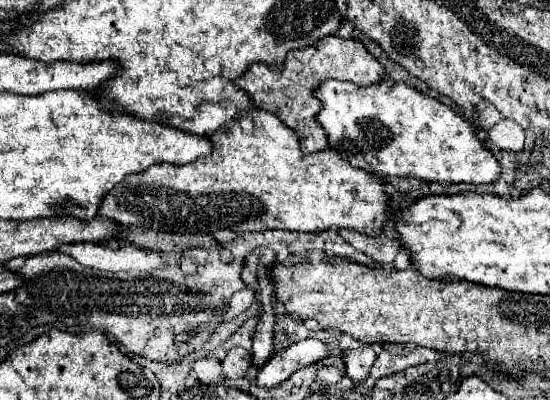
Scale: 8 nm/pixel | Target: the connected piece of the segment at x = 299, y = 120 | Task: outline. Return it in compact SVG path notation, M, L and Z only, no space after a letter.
M325 36L317 40L313 46L291 50L283 66L265 66L265 64L249 66L249 72L237 78L237 86L249 94L249 98L253 100L257 108L273 112L285 126L295 130L295 134L299 136L301 152L311 154L311 152L319 152L327 148L327 138L325 138L327 134L315 122L321 102L313 96L313 90L323 80L329 80L329 78L369 86L373 82L381 82L383 66L365 50L365 46L359 40L353 40L353 38L343 40L337 36Z

